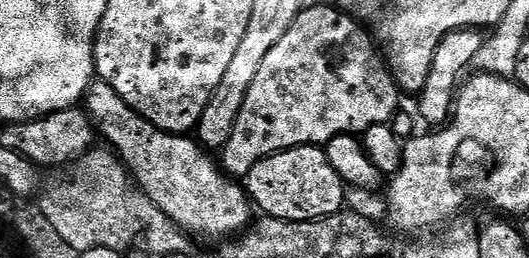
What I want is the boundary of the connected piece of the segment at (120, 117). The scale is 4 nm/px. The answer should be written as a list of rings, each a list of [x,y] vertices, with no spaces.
[[[102,81],[92,82],[85,96],[85,110],[95,124],[95,130],[100,136],[107,138],[106,146],[113,149],[114,154],[123,160],[123,166],[131,173],[137,186],[147,194],[149,201],[161,209],[184,231],[192,236],[204,235],[207,239],[227,241],[247,230],[252,222],[252,204],[249,202],[247,192],[239,187],[234,178],[223,170],[218,162],[210,159],[208,152],[194,138],[187,135],[173,135],[170,131],[157,129],[145,117],[135,112],[108,83]]]

